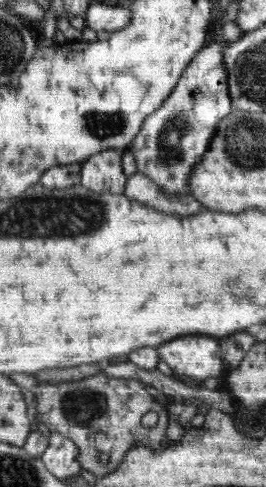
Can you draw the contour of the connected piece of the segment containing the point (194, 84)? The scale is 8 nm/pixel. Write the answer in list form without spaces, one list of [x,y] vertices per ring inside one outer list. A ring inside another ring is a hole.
[[[209,39],[203,51],[197,52],[195,59],[192,59],[192,62],[185,68],[179,78],[179,83],[175,85],[163,105],[160,105],[157,111],[151,113],[152,115],[141,123],[139,133],[135,135],[126,149],[131,151],[136,159],[136,171],[147,175],[166,194],[187,195],[191,193],[191,185],[188,182],[191,180],[191,173],[195,171],[196,165],[200,163],[200,159],[208,151],[218,125],[233,110],[228,92],[228,73],[224,68],[224,49],[228,45],[229,43],[225,45],[225,42],[214,44]]]

